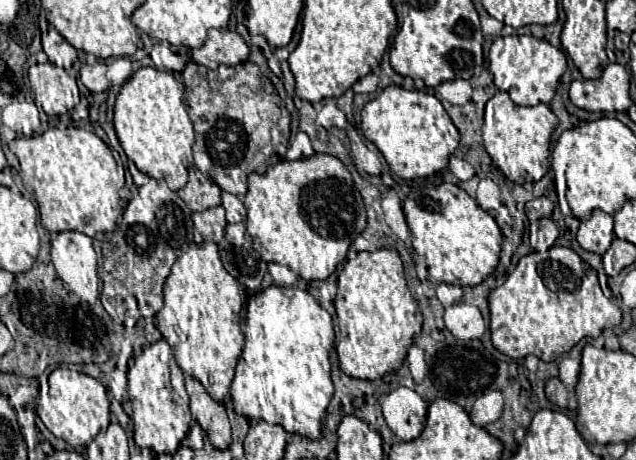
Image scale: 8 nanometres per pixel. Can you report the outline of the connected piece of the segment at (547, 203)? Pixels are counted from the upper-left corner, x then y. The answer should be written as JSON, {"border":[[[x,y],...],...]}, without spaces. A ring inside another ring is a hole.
{"border":[[[545,195],[531,200],[525,204],[525,211],[530,223],[539,218],[551,218],[553,213],[553,202]]]}

